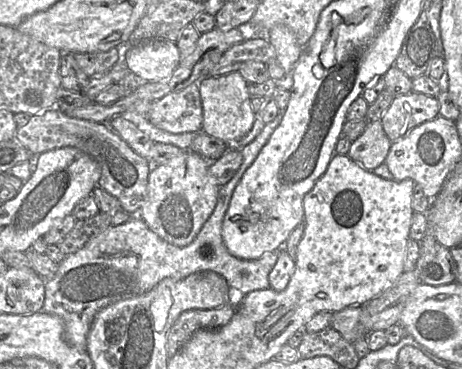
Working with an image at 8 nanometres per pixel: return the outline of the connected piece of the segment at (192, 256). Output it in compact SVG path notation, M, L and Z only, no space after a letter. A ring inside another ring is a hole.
M279 112L277 117L267 124L264 124L256 117L252 129L237 142L236 146L240 147L243 157L242 164L232 179L225 185L220 186L216 208L191 244L185 247L172 245L153 232L139 216L133 216L123 224L111 225L103 233L88 242L82 249L66 255L59 263L55 275L50 279L44 279L45 299L42 311L56 315L62 320L66 338L73 347L79 351L87 350L88 334L93 320L99 311L118 301L147 293L165 278L181 280L197 272L214 271L223 276L232 291L239 296L245 296L252 291L264 290L270 287L269 273L274 268L281 249L266 253L255 260L240 259L232 255L226 248L222 236L222 225L235 187L281 123L283 115L284 113Z

